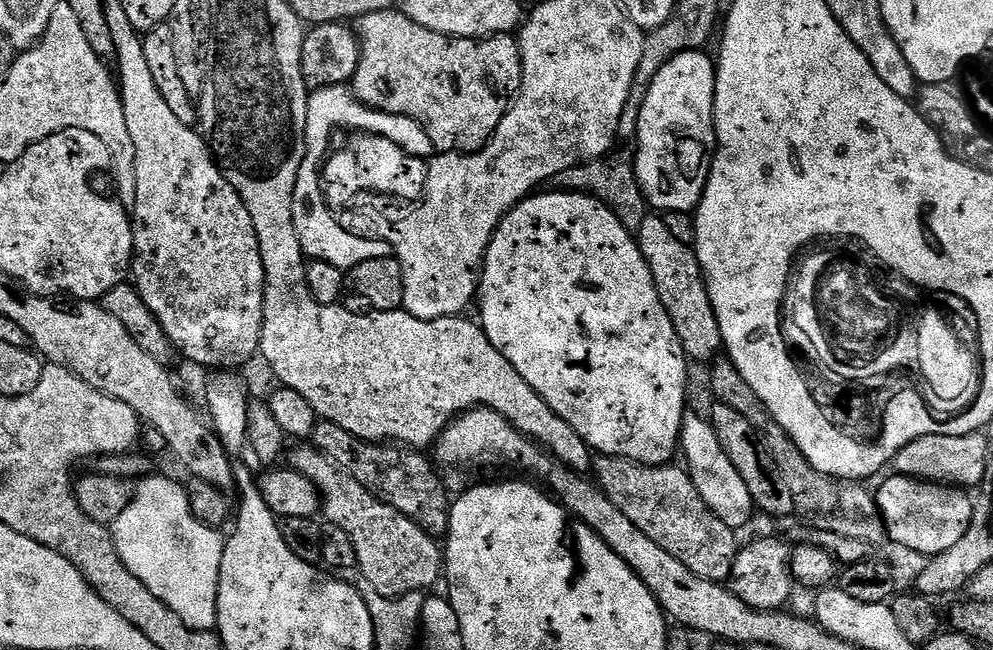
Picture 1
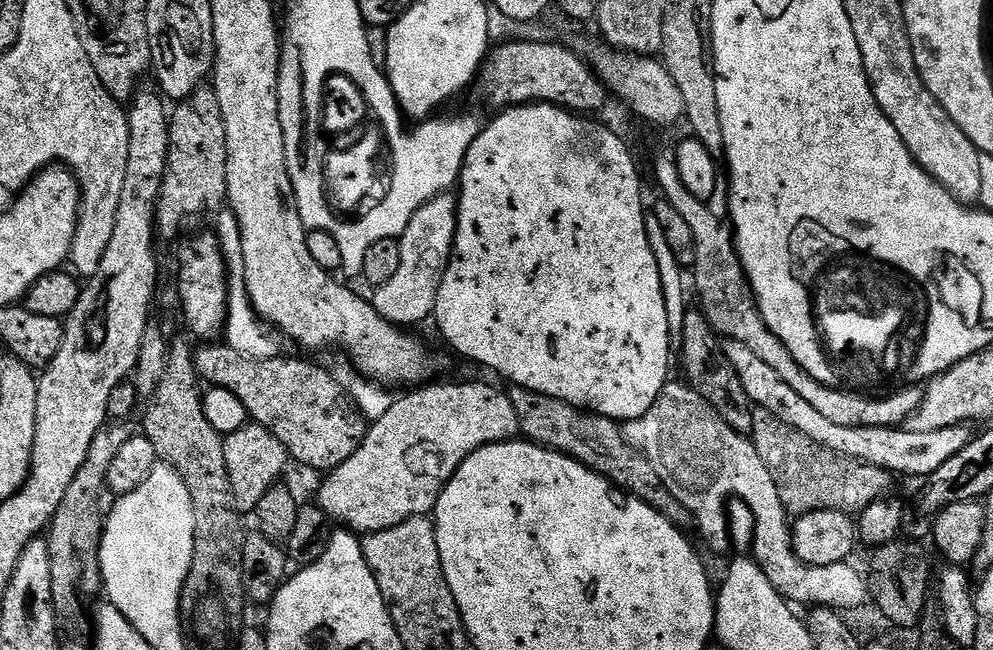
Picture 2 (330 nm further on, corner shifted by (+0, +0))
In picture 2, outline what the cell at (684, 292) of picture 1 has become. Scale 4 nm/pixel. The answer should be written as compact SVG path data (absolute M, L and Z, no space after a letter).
M724 340L723 346L730 366L734 366L734 370L742 378L742 386L755 407L770 410L774 418L786 422L786 426L794 426L794 430L806 434L810 442L818 442L818 446L837 452L839 456L861 460L870 466L878 466L897 477L900 475L926 478L934 474L934 470L938 470L938 466L944 465L949 458L954 458L954 454L958 454L958 450L965 448L972 440L973 433L962 424L946 426L942 430L921 432L913 432L902 426L891 428L837 426L836 423L829 422L818 410L814 410L814 406L809 406L804 399L798 398L798 394L794 394L794 389L786 386L786 382L782 382L778 373L771 366L766 366L762 358L756 357L746 346L742 346L742 342Z

